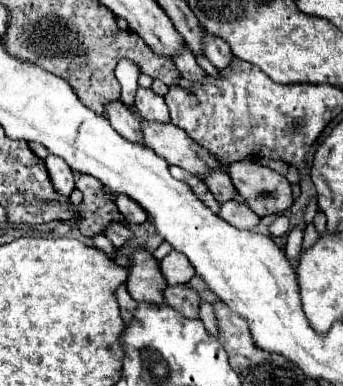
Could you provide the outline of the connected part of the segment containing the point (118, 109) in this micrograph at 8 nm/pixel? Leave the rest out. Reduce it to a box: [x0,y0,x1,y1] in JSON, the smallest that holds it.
[106,101,142,143]

